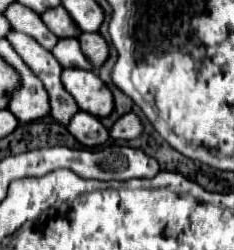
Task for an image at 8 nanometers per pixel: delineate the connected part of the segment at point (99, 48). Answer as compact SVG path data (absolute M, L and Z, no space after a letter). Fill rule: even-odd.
M81 34L81 36L79 36L79 44L81 44L83 54L85 54L87 60L91 62L93 72L97 72L99 66L107 60L107 54L109 54L107 42L105 42L99 34Z

